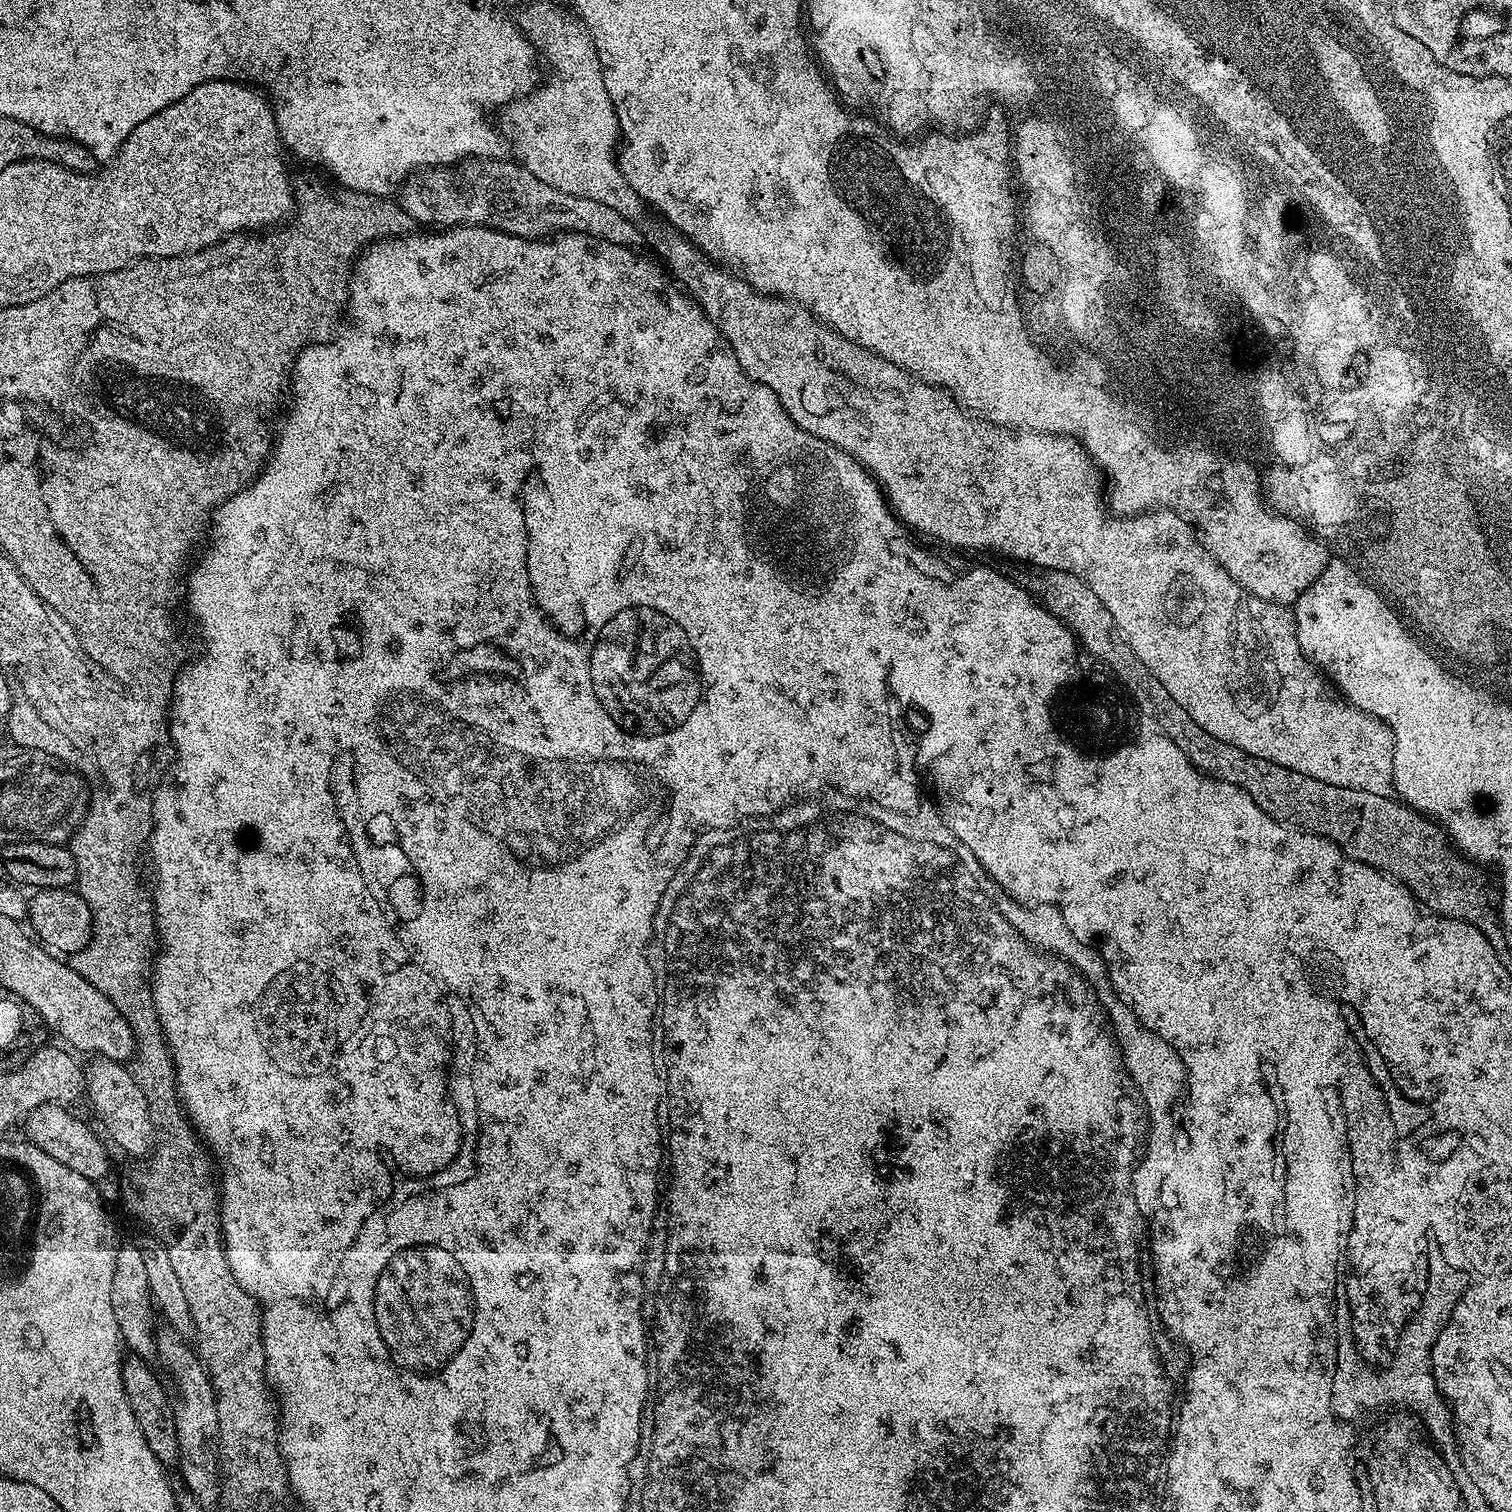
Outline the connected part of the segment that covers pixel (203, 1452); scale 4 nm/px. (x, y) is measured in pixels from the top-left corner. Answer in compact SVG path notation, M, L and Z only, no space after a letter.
M165 1327L163 1330L157 1331L156 1334L156 1356L158 1357L158 1360L161 1360L162 1363L164 1363L164 1368L166 1371L168 1371L167 1379L170 1381L172 1379L171 1387L174 1389L176 1387L176 1392L178 1395L180 1395L180 1401L177 1399L175 1401L174 1407L176 1410L176 1425L178 1426L178 1446L180 1447L180 1458L178 1461L178 1469L180 1468L180 1476L182 1479L184 1479L184 1484L186 1487L188 1487L188 1492L190 1495L193 1496L194 1499L197 1500L198 1503L201 1504L204 1508L212 1508L215 1506L216 1503L219 1505L222 1500L222 1488L220 1492L220 1456L218 1453L216 1453L216 1439L220 1438L222 1436L221 1430L220 1430L220 1411L218 1410L218 1402L216 1401L216 1395L214 1394L214 1390L212 1389L212 1379L208 1377L208 1370L205 1368L204 1364L200 1361L200 1357L196 1355L193 1345L189 1343L185 1337L179 1336L176 1331L174 1331L173 1328Z

